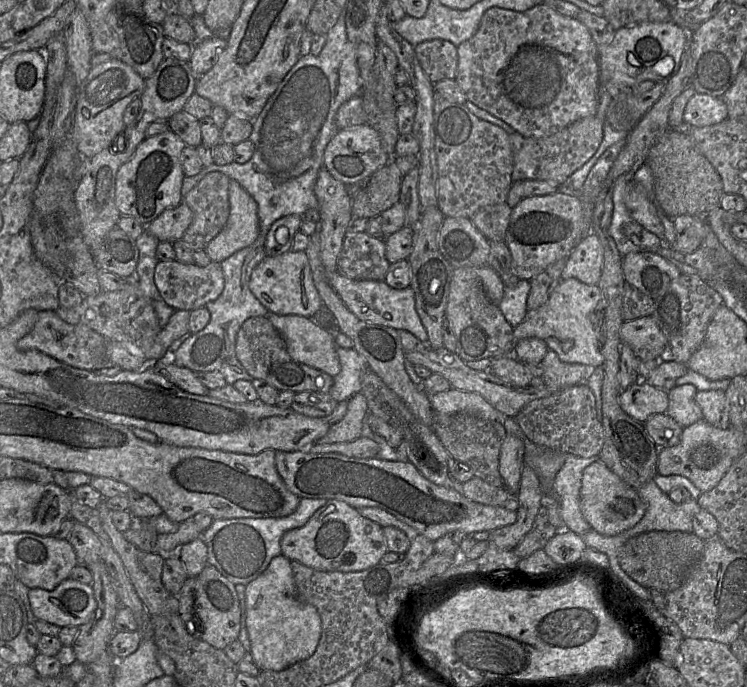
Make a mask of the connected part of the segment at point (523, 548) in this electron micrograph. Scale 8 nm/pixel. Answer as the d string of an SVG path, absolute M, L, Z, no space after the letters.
M542 505L532 528L513 551L520 559L525 558L537 550L543 549L557 532L549 522L547 508Z

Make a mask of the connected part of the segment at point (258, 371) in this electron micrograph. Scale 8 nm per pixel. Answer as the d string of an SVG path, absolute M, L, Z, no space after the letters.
M266 316L250 317L242 324L236 336L235 352L250 376L265 381L279 392L329 393L334 382L329 374L294 360L287 352L284 339Z

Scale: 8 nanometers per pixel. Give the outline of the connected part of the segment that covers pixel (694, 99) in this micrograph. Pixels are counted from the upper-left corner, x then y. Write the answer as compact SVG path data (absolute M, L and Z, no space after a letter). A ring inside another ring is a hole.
M696 93L688 101L683 118L688 126L705 127L727 119L728 109L722 97Z

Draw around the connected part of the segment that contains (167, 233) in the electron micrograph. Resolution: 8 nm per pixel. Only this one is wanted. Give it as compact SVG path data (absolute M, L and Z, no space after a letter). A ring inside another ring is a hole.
M182 202L173 209L165 210L155 220L145 226L145 230L159 242L180 240L193 220L193 212Z

